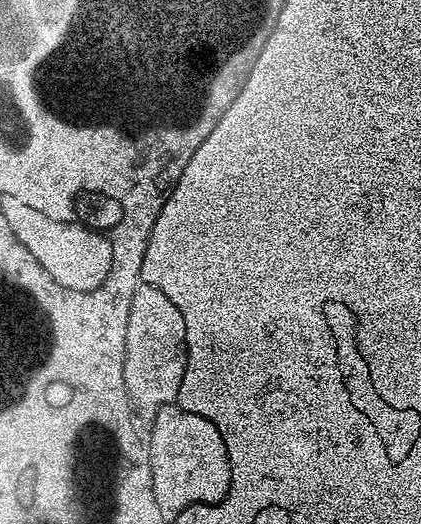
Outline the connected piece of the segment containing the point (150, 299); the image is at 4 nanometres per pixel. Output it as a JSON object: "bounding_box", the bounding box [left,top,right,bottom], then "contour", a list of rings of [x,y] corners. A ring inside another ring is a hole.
{"bounding_box":[123,283,187,437],"contour":[[[138,283],[135,293],[129,297],[127,333],[123,337],[123,351],[126,365],[123,369],[125,392],[129,394],[133,424],[138,436],[147,437],[152,431],[152,422],[159,409],[176,404],[179,385],[187,365],[187,329],[183,325],[183,313],[175,309],[167,293],[159,293],[146,283]],[[143,355],[146,365],[142,363]],[[154,363],[159,365],[154,365]]]}

